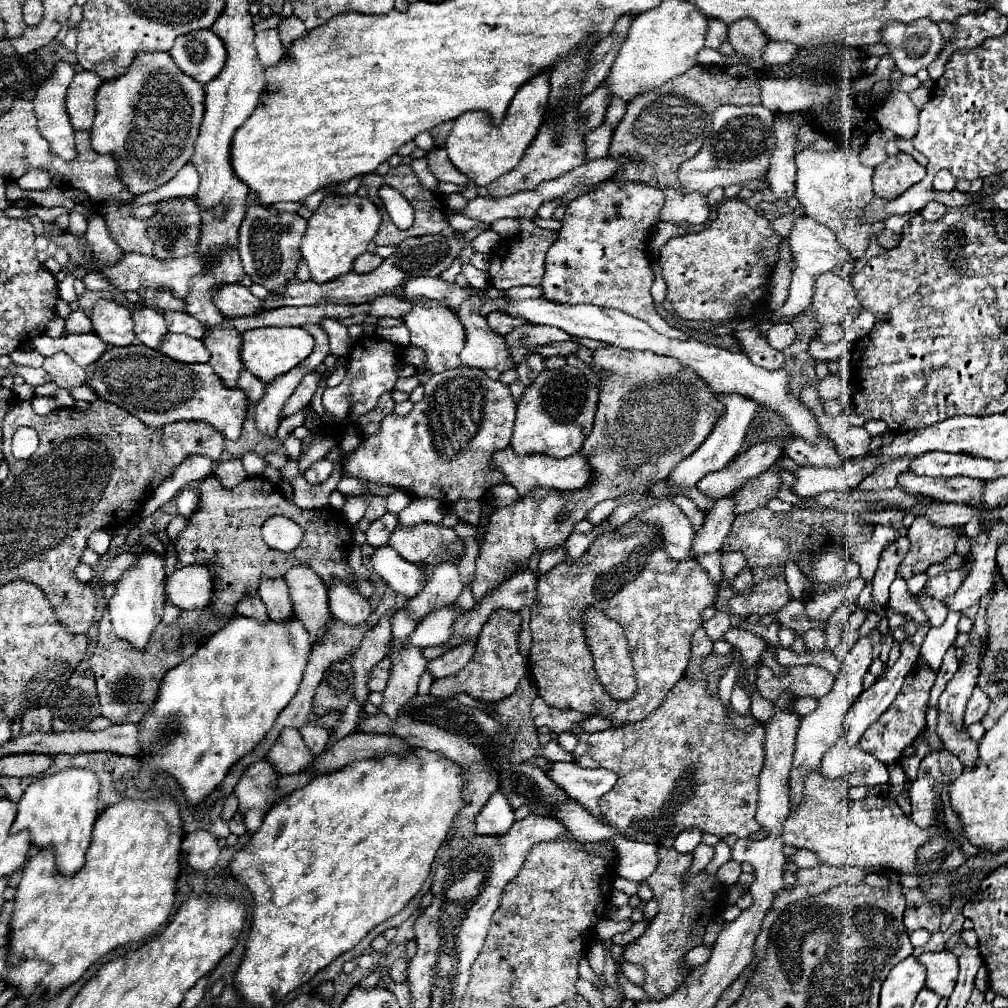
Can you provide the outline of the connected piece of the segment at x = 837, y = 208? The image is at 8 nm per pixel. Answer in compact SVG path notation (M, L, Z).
M803 148L795 156L797 164L797 180L795 180L795 196L803 204L805 216L825 224L835 232L841 244L855 256L861 258L869 240L869 228L857 226L857 214L861 206L873 200L871 176L873 168L867 168L859 162L859 150L851 148L837 148L831 152L815 152L813 148Z

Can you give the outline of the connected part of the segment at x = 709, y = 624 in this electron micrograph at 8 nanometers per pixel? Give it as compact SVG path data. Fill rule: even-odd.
M719 610L719 612L711 618L711 620L707 620L707 622L703 624L703 628L707 630L707 634L709 634L709 638L711 638L713 642L721 640L721 638L723 638L723 634L731 628L731 622L729 622L729 612Z

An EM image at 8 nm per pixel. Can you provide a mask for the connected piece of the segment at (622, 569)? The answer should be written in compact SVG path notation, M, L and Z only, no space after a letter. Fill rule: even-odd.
M639 524L633 534L621 536L617 532L605 532L597 536L585 554L577 562L561 562L547 574L537 578L537 604L531 610L531 632L533 644L529 652L529 672L537 684L543 700L559 710L577 710L585 716L601 716L611 720L613 728L623 724L639 722L659 708L665 694L681 680L685 664L689 662L689 648L695 630L701 628L701 612L715 604L719 596L719 586L709 578L709 574L699 566L697 560L669 560L663 548L661 530L653 524ZM585 606L595 606L611 620L619 622L629 640L631 660L637 680L637 696L627 704L613 700L597 682L591 652L585 642L581 642L581 610Z

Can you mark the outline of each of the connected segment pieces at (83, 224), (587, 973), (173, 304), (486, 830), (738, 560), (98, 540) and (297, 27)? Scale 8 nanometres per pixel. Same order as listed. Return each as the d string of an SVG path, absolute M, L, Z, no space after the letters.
M71 212L69 214L69 230L73 236L77 238L83 238L85 230L87 230L87 218L83 214L77 214L77 212Z
M586 957L580 960L578 971L581 978L586 979L597 988L603 988L604 984L591 969Z
M159 288L157 290L157 296L155 296L155 308L161 310L161 312L167 312L167 310L185 310L185 300L177 298L169 288Z
M497 790L489 802L485 804L485 808L481 810L481 814L475 820L475 832L477 834L491 834L491 836L501 836L505 832L509 832L513 824L513 810L509 808L509 802L505 800L505 796Z
M723 552L721 554L721 570L723 570L723 576L729 584L733 580L733 576L745 566L747 566L747 560L745 560L743 552Z
M95 530L87 538L87 548L97 554L105 554L109 550L109 542L111 542L111 534L107 534L105 530Z
M293 14L293 16L287 16L287 18L281 18L281 24L279 24L279 32L281 32L281 42L285 44L285 50L291 46L293 40L301 38L307 28L305 24Z

